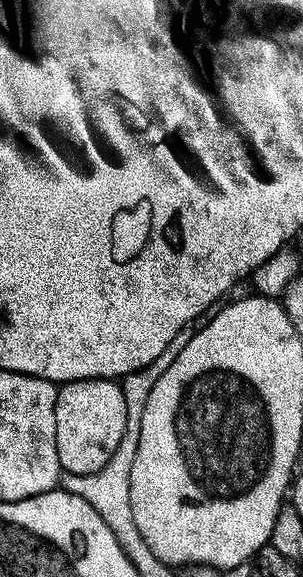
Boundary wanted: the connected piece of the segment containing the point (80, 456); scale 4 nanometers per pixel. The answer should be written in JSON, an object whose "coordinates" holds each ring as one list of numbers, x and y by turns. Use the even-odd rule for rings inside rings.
{"coordinates":[[106,377,61,384,56,390,54,431,58,443,58,459,64,473,90,475,94,471,102,471,102,467,110,463,110,455,118,451,118,443,122,443,122,435,126,431,126,395,123,384,119,380]]}

